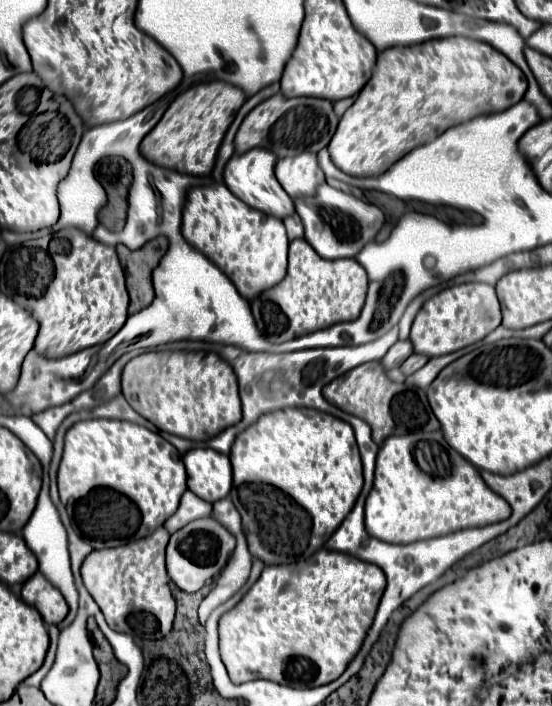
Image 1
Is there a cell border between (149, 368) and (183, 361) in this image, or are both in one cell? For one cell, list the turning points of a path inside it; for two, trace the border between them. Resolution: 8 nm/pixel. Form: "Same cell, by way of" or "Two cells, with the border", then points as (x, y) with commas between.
Same cell, by way of (172, 376)

